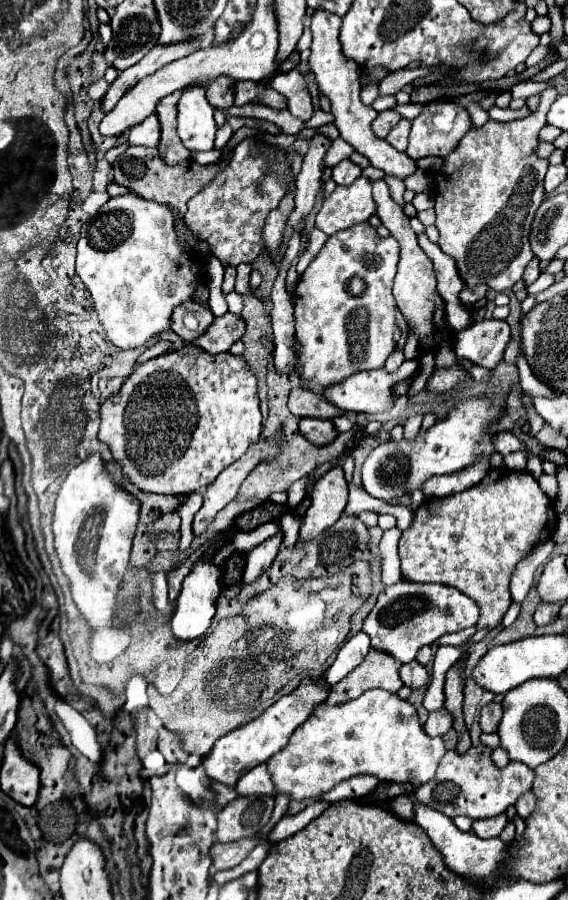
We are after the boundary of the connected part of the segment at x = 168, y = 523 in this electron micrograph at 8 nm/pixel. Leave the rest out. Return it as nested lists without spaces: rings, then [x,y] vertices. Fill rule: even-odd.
[[[169,512],[169,514],[163,514],[157,522],[153,522],[153,524],[149,524],[147,526],[147,534],[151,534],[151,536],[155,536],[155,534],[161,534],[161,532],[165,532],[165,534],[175,534],[175,532],[179,532],[181,525],[181,519],[177,512]]]

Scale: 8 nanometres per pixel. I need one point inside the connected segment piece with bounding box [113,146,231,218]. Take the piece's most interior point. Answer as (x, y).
(139, 168)

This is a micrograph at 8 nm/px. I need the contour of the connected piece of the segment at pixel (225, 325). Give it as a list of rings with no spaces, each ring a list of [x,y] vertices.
[[[225,314],[221,318],[215,318],[207,332],[199,336],[195,342],[187,342],[191,346],[197,346],[209,354],[221,354],[227,352],[237,340],[241,340],[245,332],[245,322],[237,314]]]

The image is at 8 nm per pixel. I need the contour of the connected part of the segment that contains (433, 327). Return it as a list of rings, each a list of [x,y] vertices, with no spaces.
[[[371,180],[371,186],[373,186],[373,200],[377,204],[377,216],[381,218],[383,226],[387,226],[387,230],[401,244],[401,260],[399,260],[399,270],[397,270],[397,276],[395,276],[393,296],[397,300],[401,314],[407,320],[409,330],[419,338],[421,348],[423,350],[435,350],[439,346],[439,342],[449,338],[449,328],[447,328],[447,322],[445,322],[445,302],[435,288],[433,264],[427,258],[427,254],[421,250],[421,246],[417,244],[417,236],[409,226],[409,218],[405,216],[403,208],[393,202],[387,184],[383,180]]]

